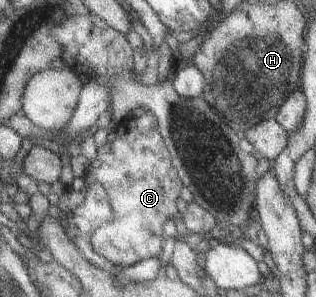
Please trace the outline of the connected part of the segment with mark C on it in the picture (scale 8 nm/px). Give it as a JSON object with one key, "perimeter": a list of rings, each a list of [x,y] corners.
{"perimeter":[[[144,109],[144,113],[140,117],[127,117],[118,127],[120,137],[116,137],[110,143],[104,143],[98,148],[96,162],[90,167],[90,171],[86,173],[86,187],[81,191],[68,189],[64,191],[64,197],[85,197],[84,191],[87,192],[88,186],[96,182],[104,185],[110,199],[114,217],[110,219],[110,223],[104,223],[102,227],[98,227],[92,233],[91,245],[99,255],[110,261],[110,263],[120,267],[130,267],[136,265],[144,259],[159,257],[164,245],[164,223],[170,220],[178,213],[176,207],[176,199],[180,197],[180,191],[184,189],[184,183],[180,179],[178,171],[172,163],[171,151],[168,150],[164,142],[163,134],[159,129],[158,119],[150,109]]]}

